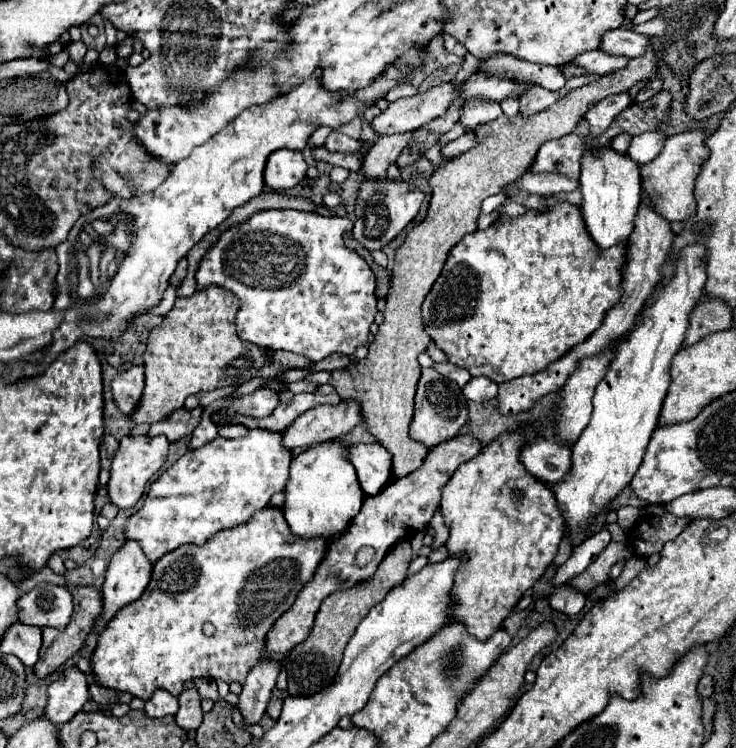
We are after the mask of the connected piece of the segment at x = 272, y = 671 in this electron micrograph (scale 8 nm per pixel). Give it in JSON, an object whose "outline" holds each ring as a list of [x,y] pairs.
{"outline":[[[265,658],[251,668],[237,704],[247,724],[257,724],[265,714],[267,702],[271,698],[281,668],[283,668],[283,660],[277,658]]]}

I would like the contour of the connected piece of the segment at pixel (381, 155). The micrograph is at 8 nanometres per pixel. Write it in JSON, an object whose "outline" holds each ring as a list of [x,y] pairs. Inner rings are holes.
{"outline":[[[393,134],[381,136],[367,152],[361,164],[361,172],[369,180],[383,180],[391,164],[395,164],[403,146],[407,146],[411,134]]]}

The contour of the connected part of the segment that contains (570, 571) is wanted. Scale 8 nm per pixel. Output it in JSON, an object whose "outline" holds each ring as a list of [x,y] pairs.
{"outline":[[[601,530],[601,532],[593,534],[593,536],[589,536],[587,540],[583,540],[581,544],[577,544],[577,546],[573,548],[571,558],[569,558],[563,566],[559,566],[559,570],[557,570],[555,578],[553,578],[553,584],[557,586],[557,584],[561,584],[561,582],[567,582],[567,580],[579,576],[579,574],[597,558],[597,554],[599,554],[609,542],[611,542],[611,534],[609,534],[607,530]]]}

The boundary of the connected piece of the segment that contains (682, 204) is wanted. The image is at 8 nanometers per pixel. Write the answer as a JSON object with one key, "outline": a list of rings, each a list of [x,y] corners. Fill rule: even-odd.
{"outline":[[[701,128],[685,130],[681,134],[669,136],[663,152],[655,160],[641,164],[643,190],[651,194],[655,210],[661,212],[671,222],[685,222],[693,218],[697,212],[697,204],[693,198],[693,186],[695,186],[695,178],[699,176],[701,164],[709,158],[709,148],[705,140],[707,140],[705,130]]]}

